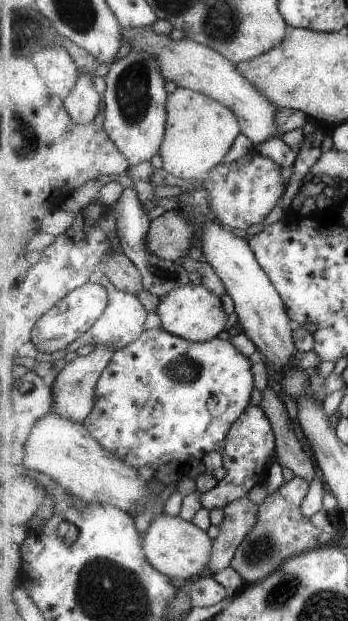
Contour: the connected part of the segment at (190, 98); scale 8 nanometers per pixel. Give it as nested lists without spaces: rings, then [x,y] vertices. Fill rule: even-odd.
[[[177,86],[169,93],[166,111],[168,126],[159,155],[163,168],[182,179],[195,182],[205,178],[213,167],[223,161],[242,133],[240,120],[229,107],[193,89]]]

